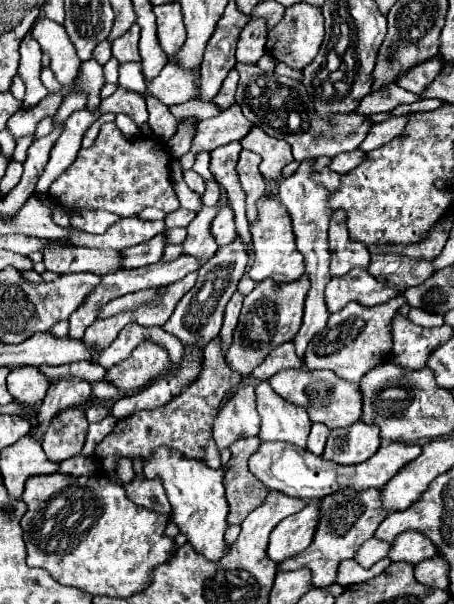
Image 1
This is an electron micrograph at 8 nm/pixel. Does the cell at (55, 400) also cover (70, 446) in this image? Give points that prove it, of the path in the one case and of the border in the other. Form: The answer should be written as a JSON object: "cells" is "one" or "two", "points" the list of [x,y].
{"cells":"two","points":[[41,439],[50,427],[50,422],[62,410],[73,407],[84,408]]}

